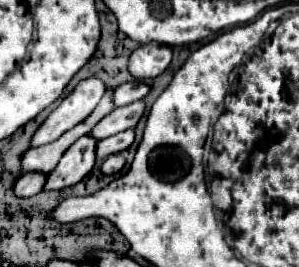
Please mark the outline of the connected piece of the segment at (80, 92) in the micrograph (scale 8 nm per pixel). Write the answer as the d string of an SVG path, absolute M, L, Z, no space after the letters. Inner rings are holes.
M88 77L80 81L74 87L74 91L62 99L62 103L46 117L46 121L34 133L32 147L56 141L62 133L82 123L82 119L86 119L92 113L92 109L100 103L104 91L106 85L98 77Z

